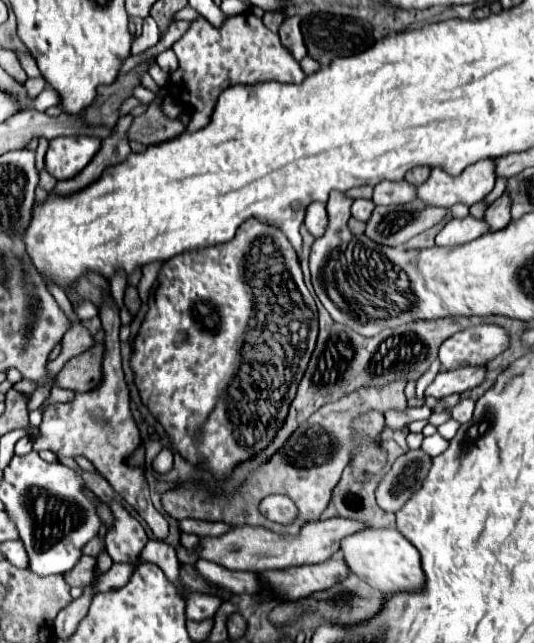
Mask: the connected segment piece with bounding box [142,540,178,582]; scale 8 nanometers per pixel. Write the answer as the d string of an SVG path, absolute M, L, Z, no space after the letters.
M150 540L146 544L146 548L142 550L142 560L158 564L164 570L164 574L168 578L172 578L172 582L178 580L178 558L176 558L176 550L172 546L168 546L166 542L162 542L162 540Z

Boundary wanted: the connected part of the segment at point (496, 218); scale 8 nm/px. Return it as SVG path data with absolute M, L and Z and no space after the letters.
M504 192L498 200L494 200L488 206L484 218L490 222L492 230L502 230L510 224L510 204L512 204L512 200L510 200L508 192Z

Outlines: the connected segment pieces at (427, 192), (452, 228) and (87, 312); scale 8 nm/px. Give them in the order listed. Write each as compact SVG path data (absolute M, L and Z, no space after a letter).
M492 158L472 164L458 176L450 176L442 168L434 168L430 178L418 188L418 198L430 206L442 208L452 208L458 202L472 206L492 192L494 180L496 172Z
M466 216L466 218L454 218L450 220L442 232L436 236L436 246L460 246L460 244L466 244L482 234L486 234L490 230L488 222L484 218L472 218L472 216Z
M84 300L78 306L74 306L74 312L80 316L80 320L90 320L90 318L98 315L96 306L89 300Z

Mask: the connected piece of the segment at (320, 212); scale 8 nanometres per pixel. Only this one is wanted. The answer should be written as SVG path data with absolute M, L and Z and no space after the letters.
M312 202L306 210L306 220L304 220L308 232L314 238L320 238L326 232L328 226L328 216L326 216L326 204L322 202Z

